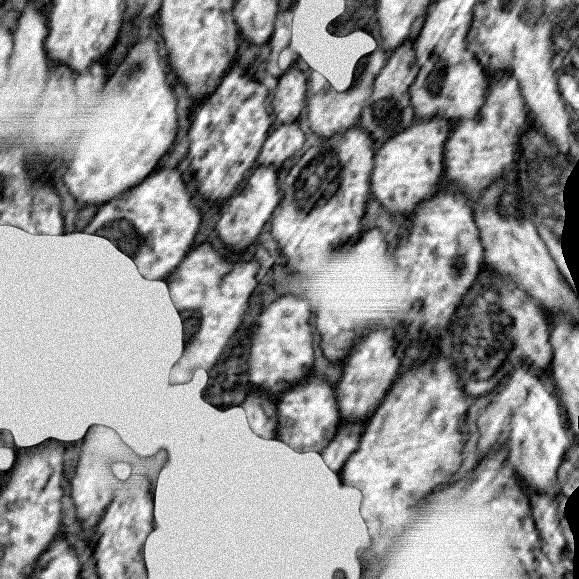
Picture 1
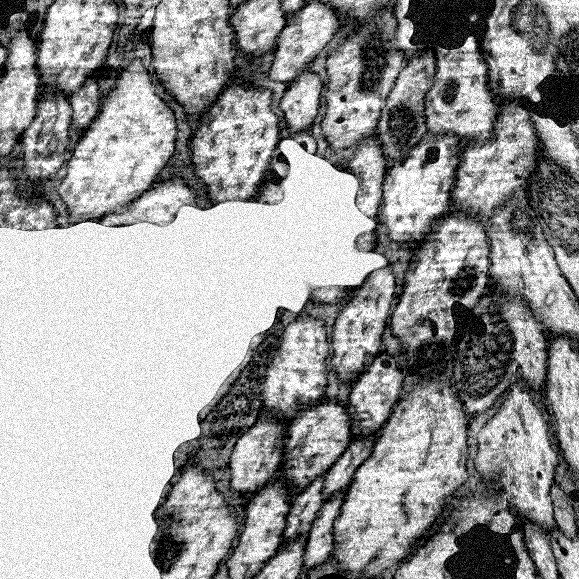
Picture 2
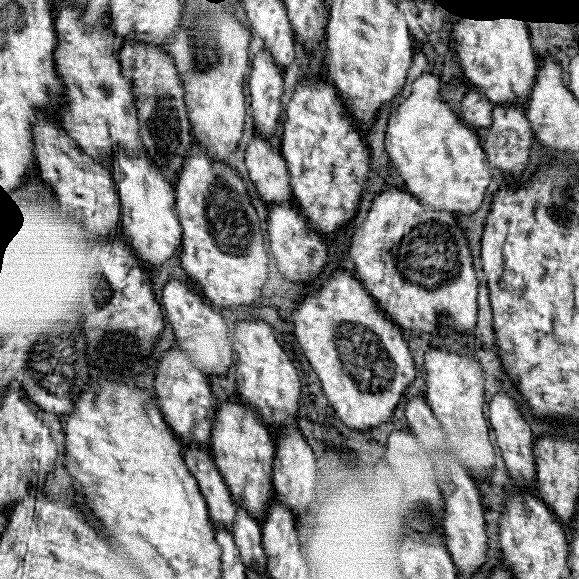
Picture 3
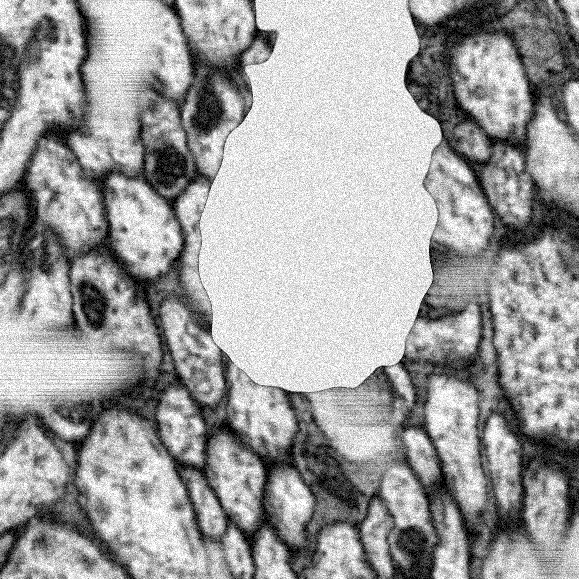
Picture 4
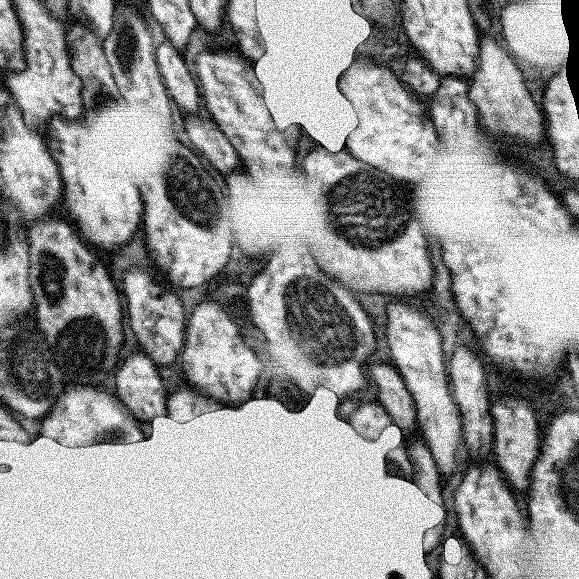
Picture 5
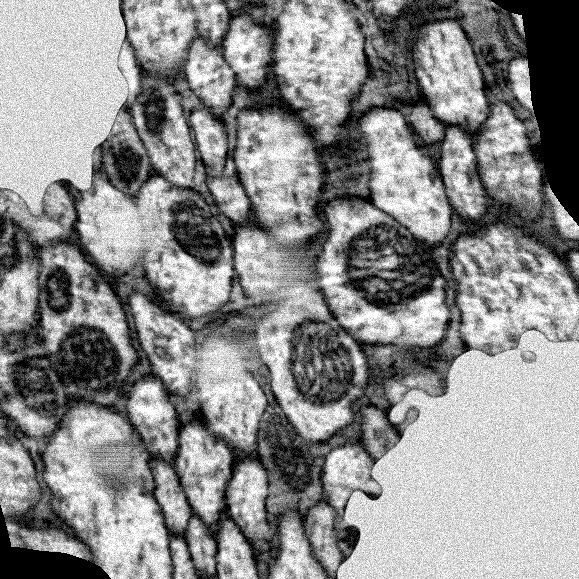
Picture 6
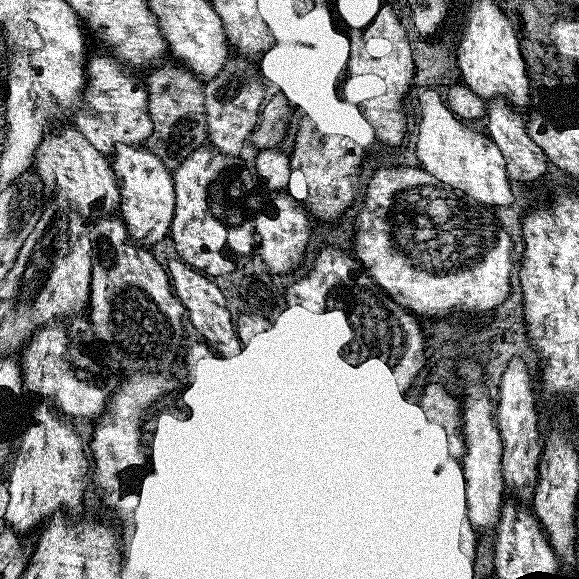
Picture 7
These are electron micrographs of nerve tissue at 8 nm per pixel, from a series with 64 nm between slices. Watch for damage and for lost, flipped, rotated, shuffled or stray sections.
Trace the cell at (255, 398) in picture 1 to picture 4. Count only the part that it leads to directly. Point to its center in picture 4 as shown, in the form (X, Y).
(289, 503)

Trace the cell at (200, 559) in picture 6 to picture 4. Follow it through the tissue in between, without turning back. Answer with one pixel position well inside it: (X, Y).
(236, 545)

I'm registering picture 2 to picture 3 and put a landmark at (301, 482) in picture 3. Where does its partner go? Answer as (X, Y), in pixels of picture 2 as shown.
(244, 475)

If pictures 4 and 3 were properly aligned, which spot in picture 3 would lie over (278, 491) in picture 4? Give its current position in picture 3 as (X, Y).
(287, 471)

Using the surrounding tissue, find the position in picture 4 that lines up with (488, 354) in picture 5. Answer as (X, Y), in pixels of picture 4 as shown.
(520, 430)

